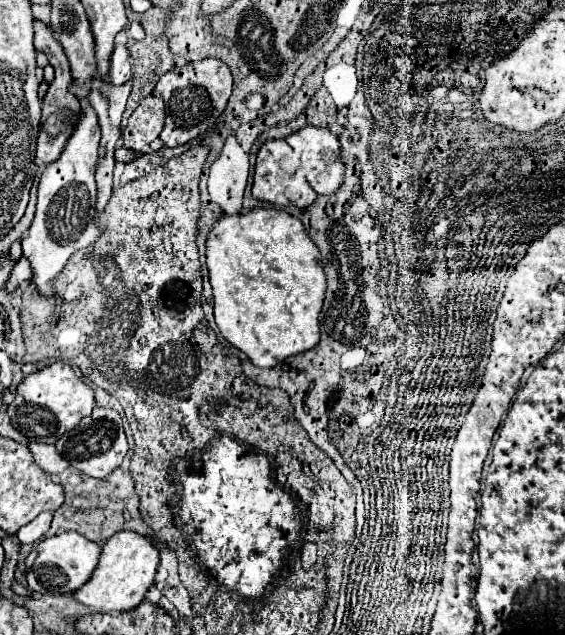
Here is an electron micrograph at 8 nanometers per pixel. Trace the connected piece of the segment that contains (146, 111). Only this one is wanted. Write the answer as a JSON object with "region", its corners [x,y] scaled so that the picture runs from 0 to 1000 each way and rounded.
{"region":[[[265,146],[262,153],[255,153],[241,175],[230,181],[227,197],[219,200],[219,231],[248,241],[283,213],[290,184],[294,175],[287,153],[280,153],[280,146]]]}

